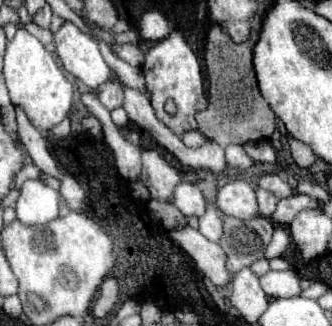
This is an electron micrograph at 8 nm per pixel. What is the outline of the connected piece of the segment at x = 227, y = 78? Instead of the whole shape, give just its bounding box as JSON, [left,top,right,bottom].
[197,24,277,148]

